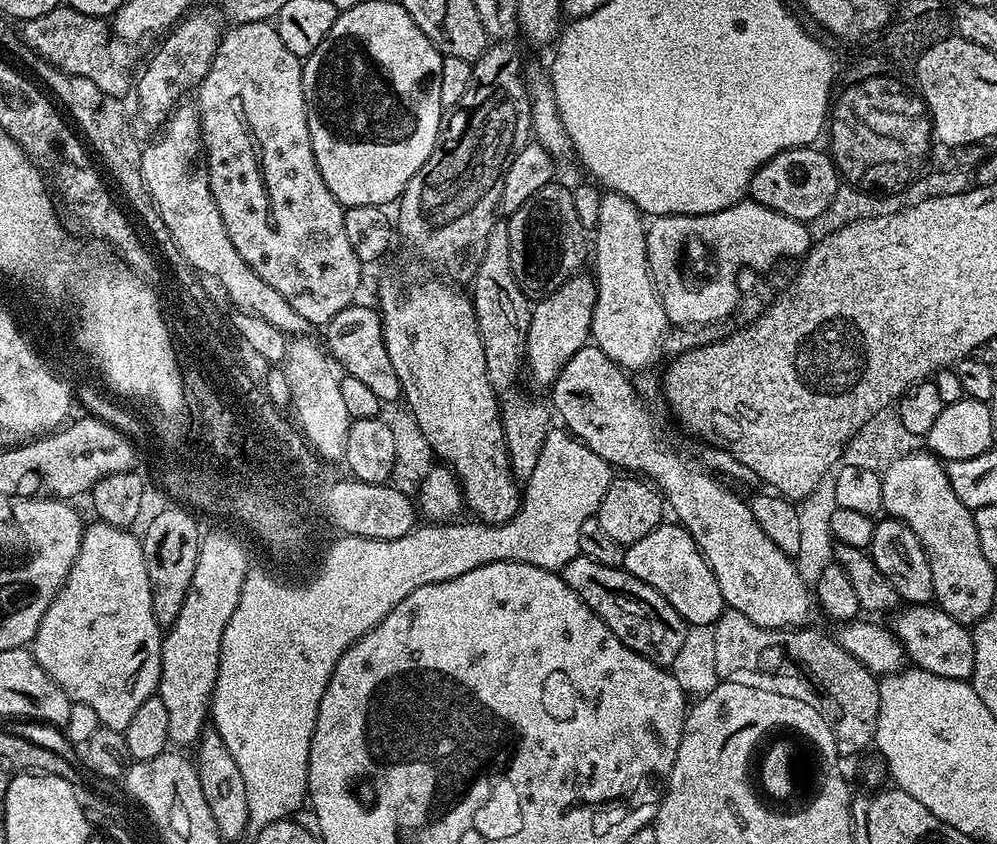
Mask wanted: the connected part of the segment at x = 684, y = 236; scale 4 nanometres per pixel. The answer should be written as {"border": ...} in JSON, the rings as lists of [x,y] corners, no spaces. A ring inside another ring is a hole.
{"border":[[[751,198],[742,199],[721,212],[701,216],[655,217],[646,228],[646,254],[652,282],[660,295],[669,325],[716,324],[726,319],[735,310],[736,303],[742,300],[736,277],[745,270],[765,270],[774,267],[779,260],[803,257],[814,243],[808,228],[805,221],[778,214],[778,210],[770,210]]]}

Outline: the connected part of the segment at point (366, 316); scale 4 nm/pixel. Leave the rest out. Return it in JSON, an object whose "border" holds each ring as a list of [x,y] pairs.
{"border":[[[354,302],[346,310],[334,314],[323,329],[324,336],[328,339],[327,351],[331,359],[347,375],[359,378],[365,386],[370,386],[371,392],[378,394],[381,402],[400,400],[402,393],[398,374],[394,374],[394,366],[390,366],[390,358],[386,354],[384,345],[384,325],[379,311],[375,307],[367,308],[361,302]]]}

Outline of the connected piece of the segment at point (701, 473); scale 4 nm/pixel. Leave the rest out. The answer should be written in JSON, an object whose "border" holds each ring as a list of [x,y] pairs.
{"border":[[[585,346],[582,350],[578,350],[578,354],[574,354],[574,358],[570,358],[570,362],[566,362],[566,366],[562,366],[562,370],[558,374],[558,378],[552,385],[550,385],[550,393],[552,392],[552,400],[550,399],[551,407],[554,409],[555,415],[560,416],[564,421],[562,421],[563,427],[567,431],[571,432],[576,439],[582,441],[590,450],[594,450],[594,454],[598,454],[598,458],[602,458],[608,465],[613,469],[623,470],[628,474],[639,474],[641,477],[647,478],[659,491],[662,493],[667,507],[672,512],[675,519],[678,521],[680,527],[685,528],[689,534],[694,538],[694,542],[698,546],[698,550],[706,558],[706,562],[710,566],[710,570],[714,574],[714,578],[718,582],[718,590],[722,590],[722,598],[724,599],[725,605],[731,611],[737,612],[738,614],[746,614],[746,618],[750,618],[750,622],[754,622],[758,626],[763,628],[782,628],[785,630],[791,630],[793,628],[799,628],[801,626],[807,625],[808,620],[812,616],[812,608],[814,612],[814,596],[808,588],[804,585],[804,580],[800,577],[800,572],[796,569],[796,564],[789,553],[778,550],[778,546],[774,546],[774,542],[770,542],[770,538],[766,538],[765,532],[762,530],[762,526],[758,526],[758,522],[754,518],[749,501],[739,500],[730,489],[724,484],[719,484],[698,461],[692,456],[687,456],[680,448],[675,448],[670,441],[664,437],[664,432],[662,429],[656,425],[656,420],[654,417],[648,413],[648,408],[646,405],[640,401],[640,396],[636,393],[636,388],[634,385],[628,381],[629,373],[623,368],[619,368],[617,364],[614,363],[610,358],[606,358],[606,354],[602,354],[602,350],[595,346]]]}

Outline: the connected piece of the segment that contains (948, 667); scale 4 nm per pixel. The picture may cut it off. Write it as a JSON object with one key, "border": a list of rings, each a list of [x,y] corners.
{"border":[[[932,602],[908,604],[901,607],[895,616],[896,621],[891,621],[890,627],[904,643],[907,659],[915,667],[942,678],[971,681],[974,674],[974,642],[969,625],[958,622]]]}

